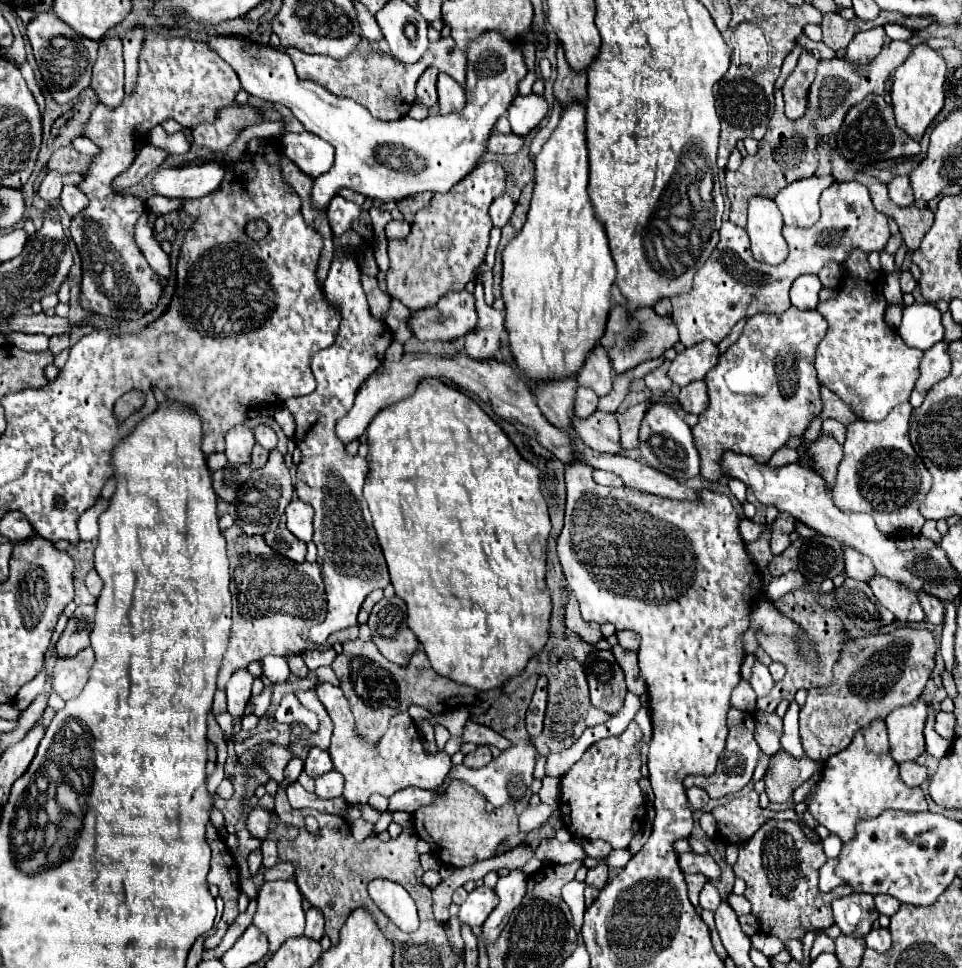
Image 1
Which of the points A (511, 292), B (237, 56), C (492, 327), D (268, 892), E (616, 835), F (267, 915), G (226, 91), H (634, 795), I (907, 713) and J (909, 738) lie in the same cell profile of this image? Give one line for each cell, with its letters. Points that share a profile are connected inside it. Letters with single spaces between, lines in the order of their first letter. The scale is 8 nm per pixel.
A
B
C
D F
E H
G
I J

